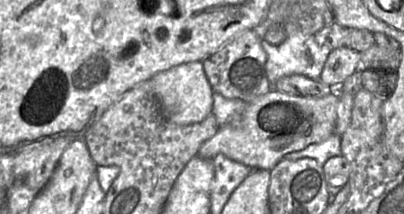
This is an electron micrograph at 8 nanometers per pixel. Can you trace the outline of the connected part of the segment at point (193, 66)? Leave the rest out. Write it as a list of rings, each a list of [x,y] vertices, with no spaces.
[[[190,62],[155,74],[150,80],[160,110],[171,123],[180,126],[202,122],[213,109],[213,90],[202,62]]]

